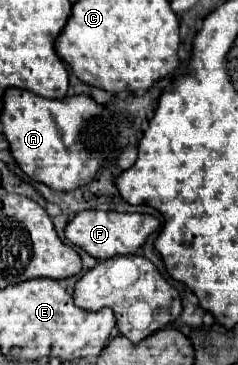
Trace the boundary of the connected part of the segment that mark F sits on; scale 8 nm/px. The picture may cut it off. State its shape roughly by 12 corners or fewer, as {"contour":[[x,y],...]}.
{"contour":[[83,210],[65,236],[95,260],[135,254],[151,214]]}

